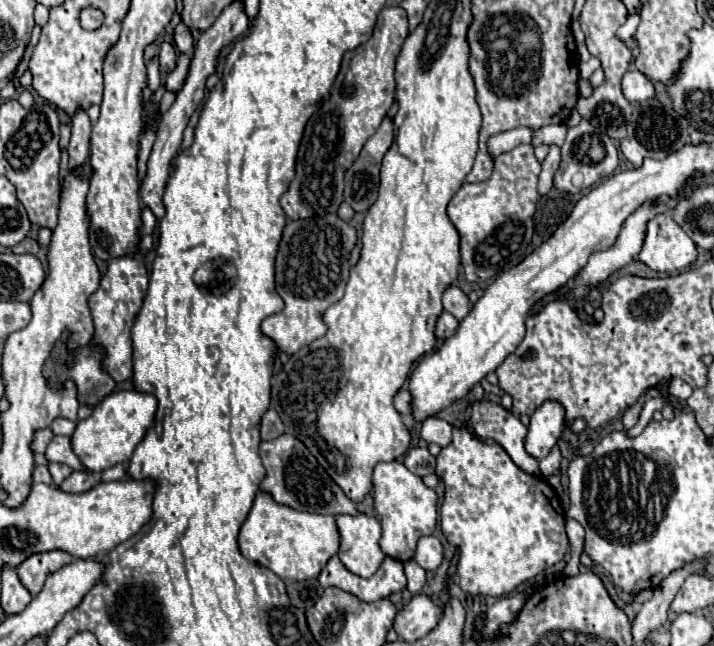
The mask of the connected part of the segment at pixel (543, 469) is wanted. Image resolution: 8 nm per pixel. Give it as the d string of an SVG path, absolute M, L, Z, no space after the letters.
M554 447L554 449L548 453L548 457L544 457L544 459L540 461L540 475L542 475L544 479L548 479L548 477L552 477L554 473L558 473L558 471L560 471L560 461L562 461L562 455L560 455L558 447Z

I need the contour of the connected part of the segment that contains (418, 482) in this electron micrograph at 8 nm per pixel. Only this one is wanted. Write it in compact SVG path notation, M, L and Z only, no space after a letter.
M390 461L374 467L374 509L382 523L382 551L398 561L408 561L416 553L418 539L432 535L438 523L438 495L424 481L410 473L404 463Z

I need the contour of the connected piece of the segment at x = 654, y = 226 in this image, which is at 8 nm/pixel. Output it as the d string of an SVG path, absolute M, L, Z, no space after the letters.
M660 213L648 221L644 245L636 259L658 273L674 273L690 267L696 257L694 241L668 213Z

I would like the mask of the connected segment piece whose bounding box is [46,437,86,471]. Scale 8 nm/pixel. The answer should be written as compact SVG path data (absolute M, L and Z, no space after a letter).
M54 437L46 449L46 459L48 461L58 461L58 463L66 463L72 469L80 469L84 471L86 467L82 465L82 461L76 457L76 453L72 451L72 439L70 437Z

